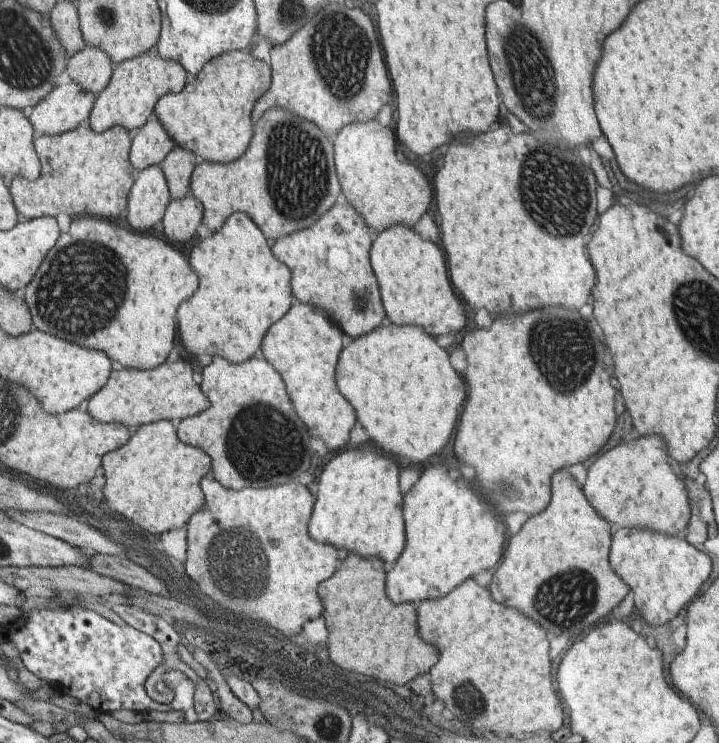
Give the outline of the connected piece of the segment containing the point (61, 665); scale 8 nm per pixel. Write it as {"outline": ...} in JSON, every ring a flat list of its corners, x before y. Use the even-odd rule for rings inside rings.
{"outline":[[70,604,54,607,53,610,44,607,23,612,23,615,6,629,5,638,6,642,11,642,16,647,26,668,43,683,52,686,59,694,78,698,100,714,114,710,134,710,141,713,144,710,158,710,161,713,176,711,183,714,186,723,198,721,193,699,195,686,181,670,168,669,163,675,165,684,174,690,174,698,170,704,159,704,146,695,144,682,154,668,163,664,163,650,152,635,148,636,130,625,119,626,90,608,83,609]]}

